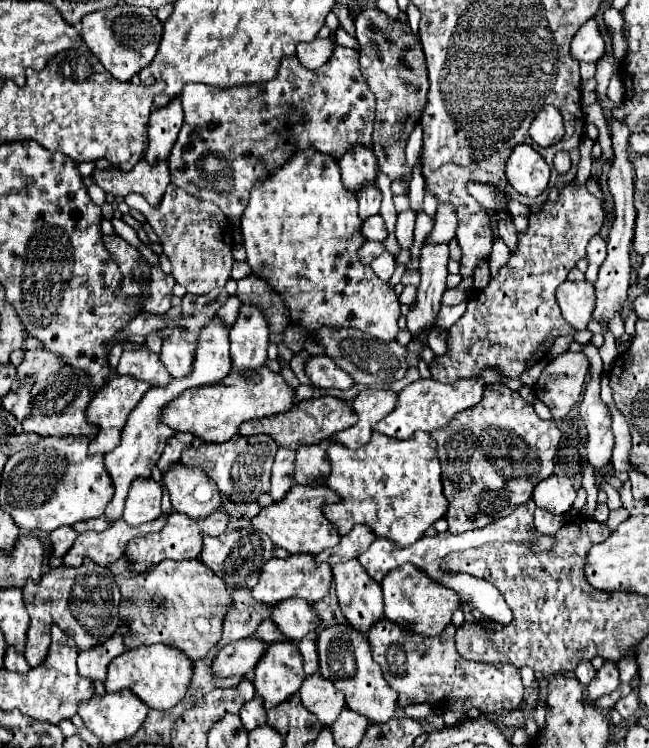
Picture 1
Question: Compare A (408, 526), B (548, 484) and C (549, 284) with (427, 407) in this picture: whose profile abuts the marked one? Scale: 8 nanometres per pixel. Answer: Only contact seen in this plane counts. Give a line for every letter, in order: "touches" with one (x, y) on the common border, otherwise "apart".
A: touches (400, 438)
B: apart
C: touches (455, 380)

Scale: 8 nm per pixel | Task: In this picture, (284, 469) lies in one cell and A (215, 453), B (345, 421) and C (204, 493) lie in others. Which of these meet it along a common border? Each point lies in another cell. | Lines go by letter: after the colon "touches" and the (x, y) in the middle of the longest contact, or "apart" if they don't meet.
A: touches (271, 469)
B: touches (286, 448)
C: apart

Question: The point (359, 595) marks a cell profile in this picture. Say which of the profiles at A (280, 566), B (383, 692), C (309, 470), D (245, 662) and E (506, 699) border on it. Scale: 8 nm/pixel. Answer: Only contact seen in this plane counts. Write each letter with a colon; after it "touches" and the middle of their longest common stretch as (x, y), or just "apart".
A: touches (332, 575)
B: touches (354, 628)
C: apart
D: apart
E: touches (372, 624)

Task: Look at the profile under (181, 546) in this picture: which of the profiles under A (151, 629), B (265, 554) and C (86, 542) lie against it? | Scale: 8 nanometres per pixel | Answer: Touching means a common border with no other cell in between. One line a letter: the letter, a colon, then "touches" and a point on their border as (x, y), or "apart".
A: touches (155, 564)
B: touches (202, 546)
C: touches (146, 534)

